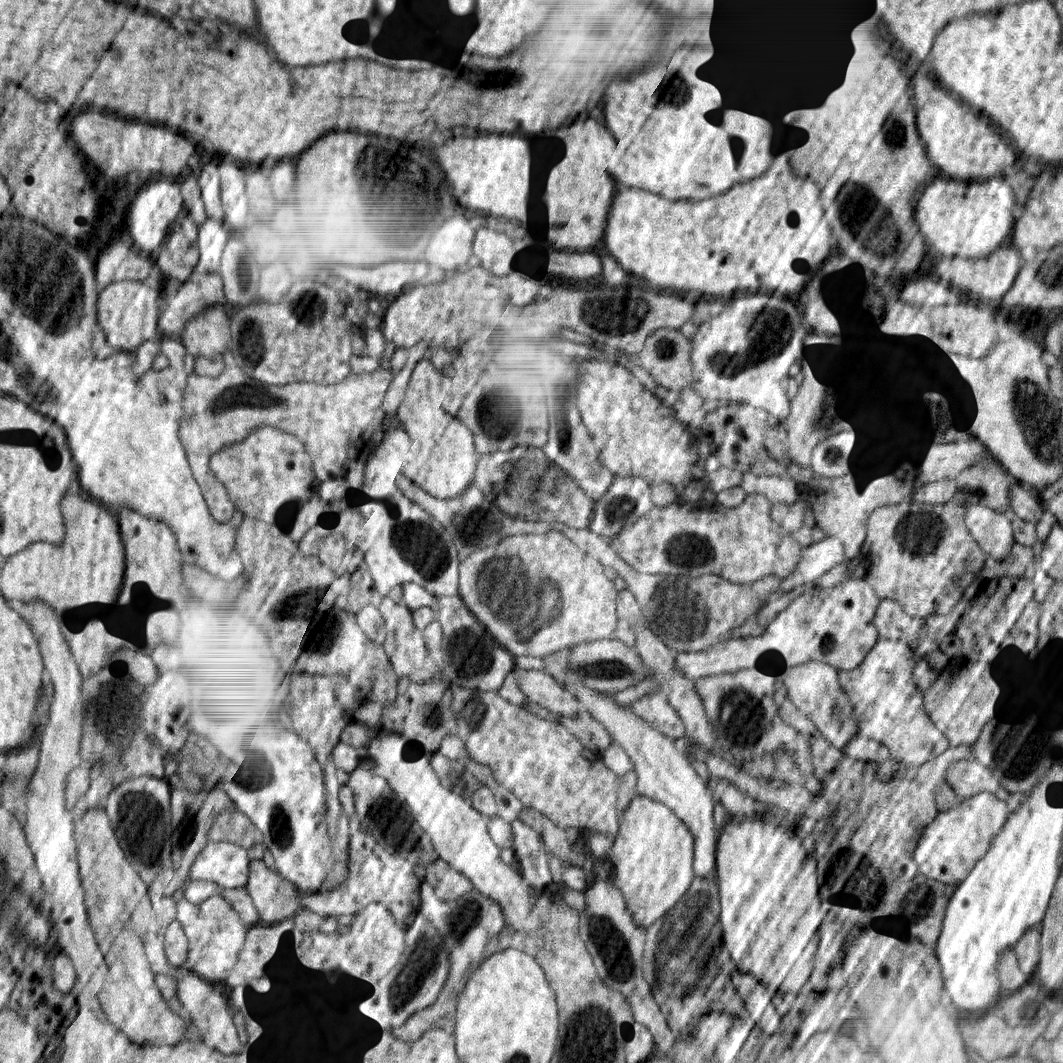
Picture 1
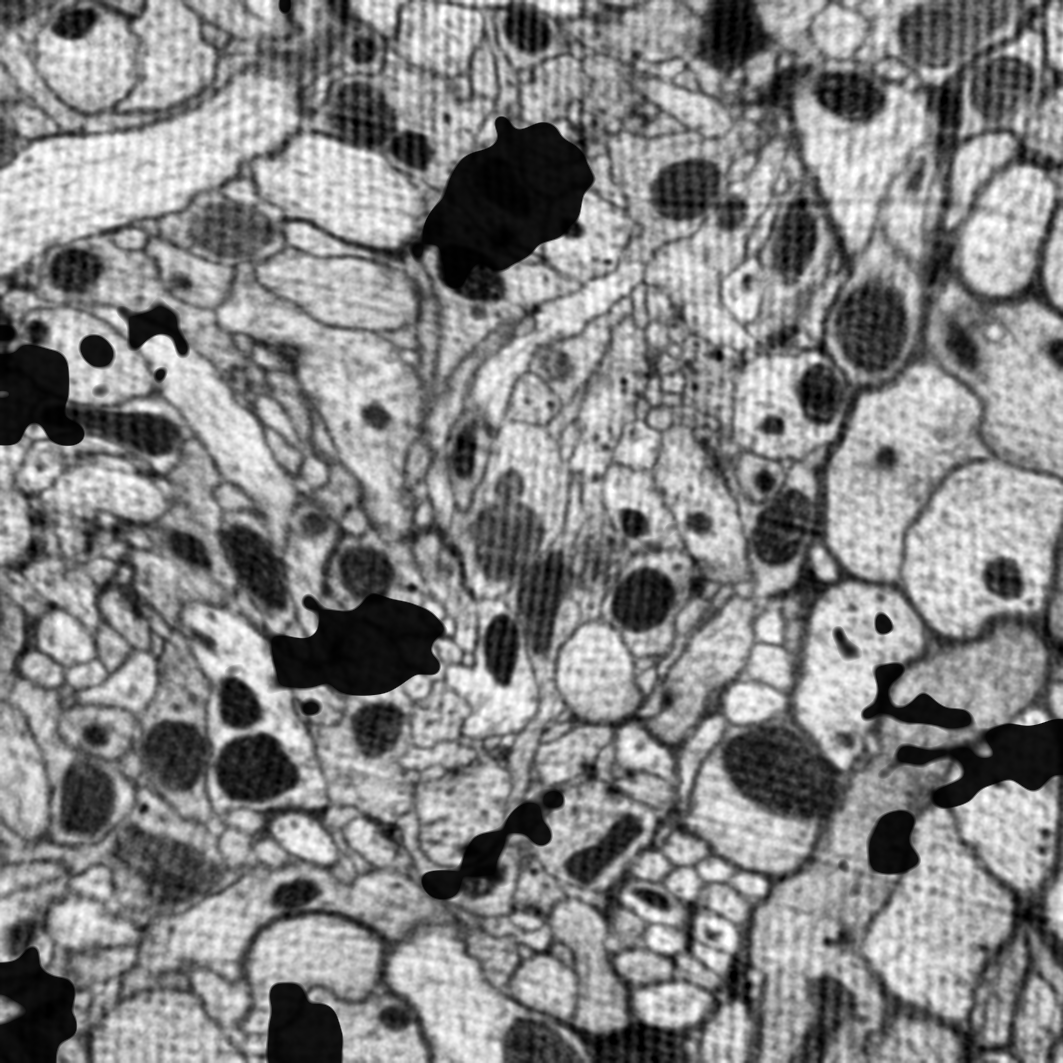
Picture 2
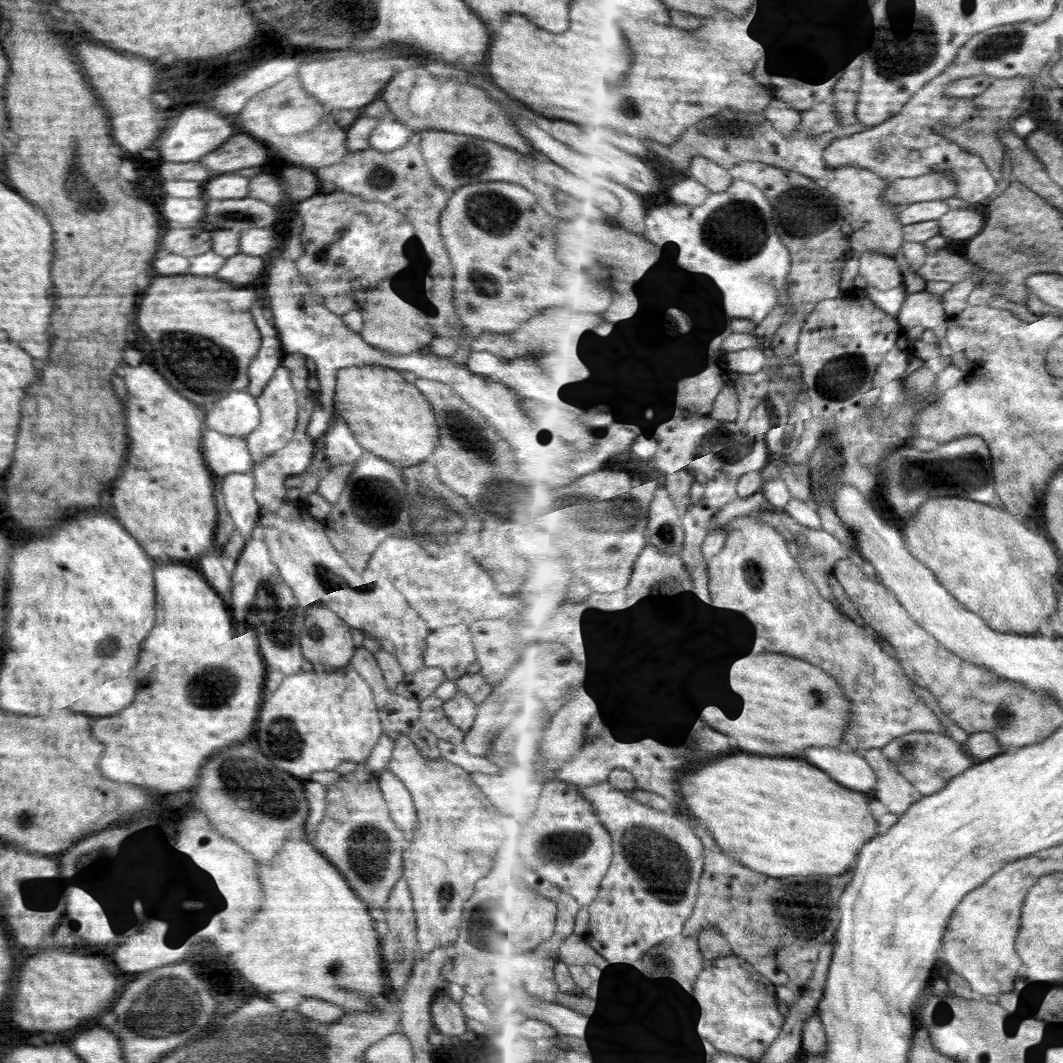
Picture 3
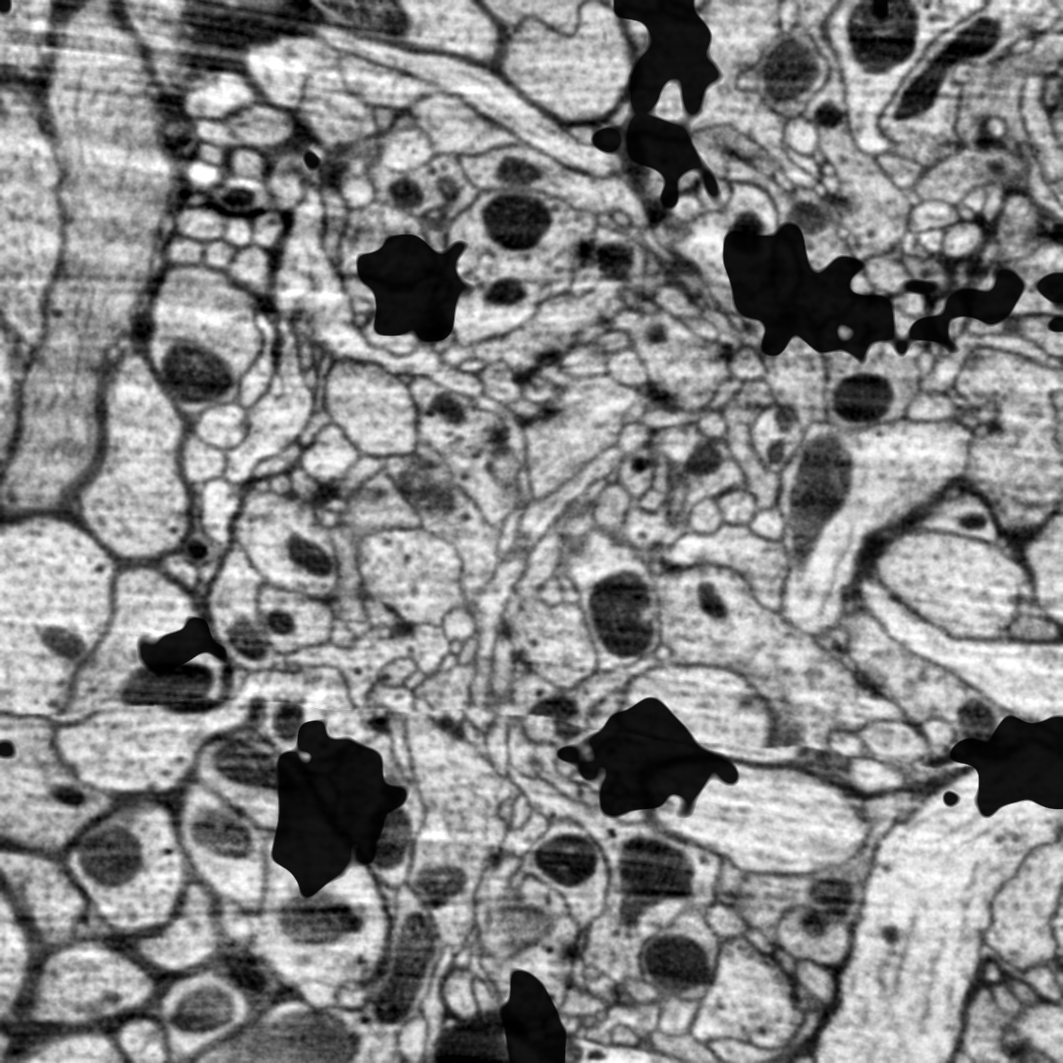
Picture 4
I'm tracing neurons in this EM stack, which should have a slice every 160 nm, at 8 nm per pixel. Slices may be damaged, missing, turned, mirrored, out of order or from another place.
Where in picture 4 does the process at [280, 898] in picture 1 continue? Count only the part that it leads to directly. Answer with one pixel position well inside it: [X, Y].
[893, 277]

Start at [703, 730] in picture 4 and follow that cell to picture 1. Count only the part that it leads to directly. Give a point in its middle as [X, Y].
[651, 863]

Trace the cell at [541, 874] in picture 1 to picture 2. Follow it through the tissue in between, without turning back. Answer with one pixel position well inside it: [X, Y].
[274, 416]

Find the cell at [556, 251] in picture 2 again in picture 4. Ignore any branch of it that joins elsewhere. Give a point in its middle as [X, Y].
[571, 860]

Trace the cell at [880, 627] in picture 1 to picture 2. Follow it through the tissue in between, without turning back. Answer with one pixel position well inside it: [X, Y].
[601, 184]

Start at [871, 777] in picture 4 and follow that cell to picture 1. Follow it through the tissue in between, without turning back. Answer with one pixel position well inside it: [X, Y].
[664, 775]

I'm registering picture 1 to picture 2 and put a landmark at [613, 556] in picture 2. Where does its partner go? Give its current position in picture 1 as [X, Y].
[528, 466]

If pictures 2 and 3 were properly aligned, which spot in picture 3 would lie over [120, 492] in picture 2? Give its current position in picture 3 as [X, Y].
[907, 395]

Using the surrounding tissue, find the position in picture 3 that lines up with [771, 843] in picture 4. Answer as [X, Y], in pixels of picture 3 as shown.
[759, 841]

